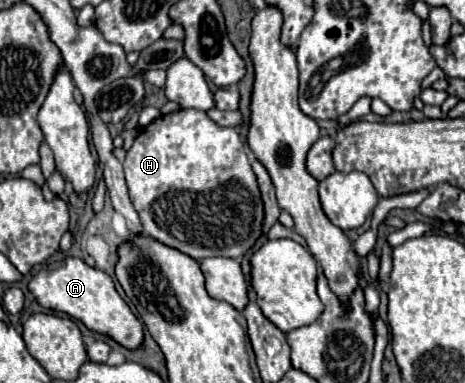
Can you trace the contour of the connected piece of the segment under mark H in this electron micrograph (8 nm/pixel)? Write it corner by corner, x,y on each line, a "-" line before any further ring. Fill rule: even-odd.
202,110
164,114
142,128
126,154
124,174
130,200
140,216
144,232
198,262
214,256
242,260
262,236
264,204
244,144
236,128
220,128

